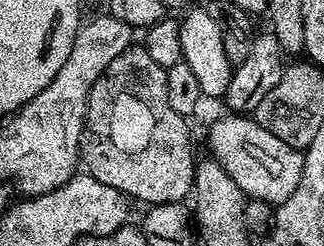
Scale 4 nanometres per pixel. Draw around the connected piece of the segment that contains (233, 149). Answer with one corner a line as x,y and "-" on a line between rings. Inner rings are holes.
226,114
210,128
209,155
232,178
243,197
277,206
289,198
301,180
303,153
276,138
249,115

